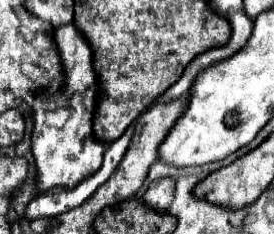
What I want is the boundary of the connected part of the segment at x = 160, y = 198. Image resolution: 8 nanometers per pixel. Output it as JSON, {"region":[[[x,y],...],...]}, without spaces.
{"region":[[[159,179],[155,183],[149,185],[149,189],[143,195],[143,203],[157,211],[163,213],[169,209],[171,201],[173,201],[173,191],[175,191],[175,181],[173,179]]]}

